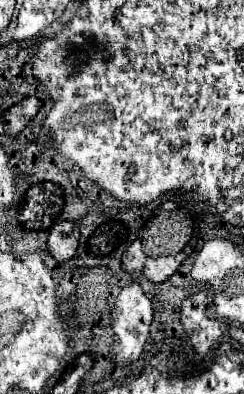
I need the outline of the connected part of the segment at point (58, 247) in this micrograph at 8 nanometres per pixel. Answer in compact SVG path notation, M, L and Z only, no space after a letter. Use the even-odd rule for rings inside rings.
M60 220L50 230L50 254L58 262L68 262L76 256L80 242L80 230L72 220Z

